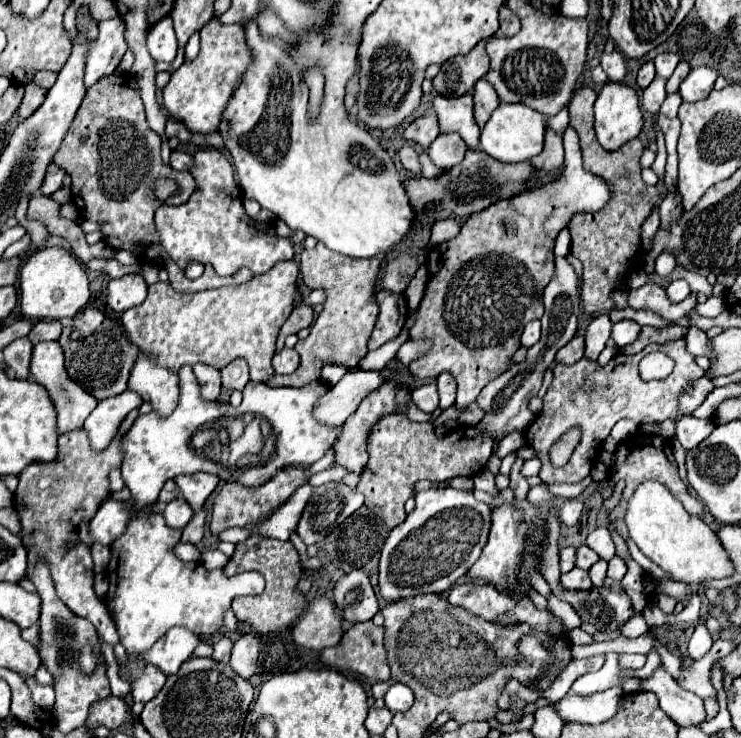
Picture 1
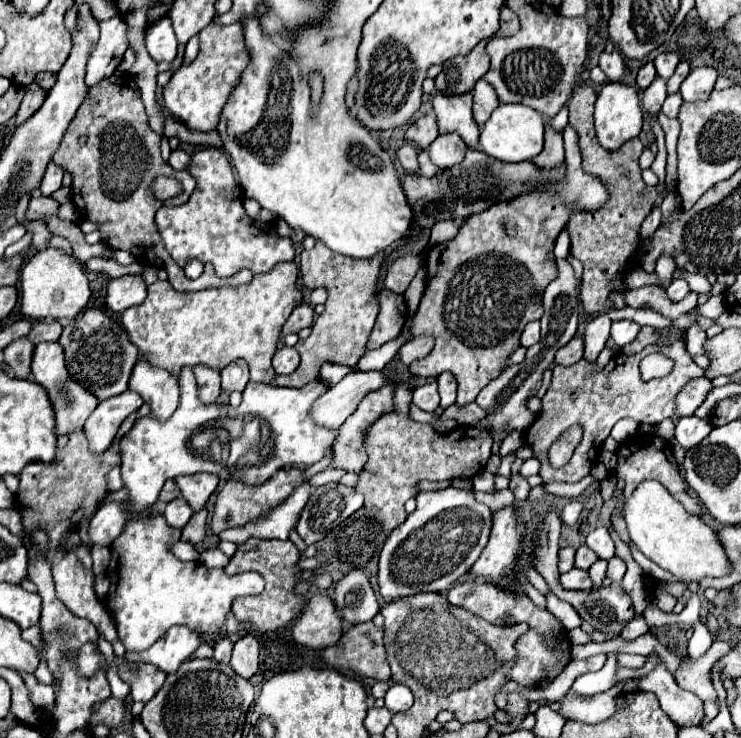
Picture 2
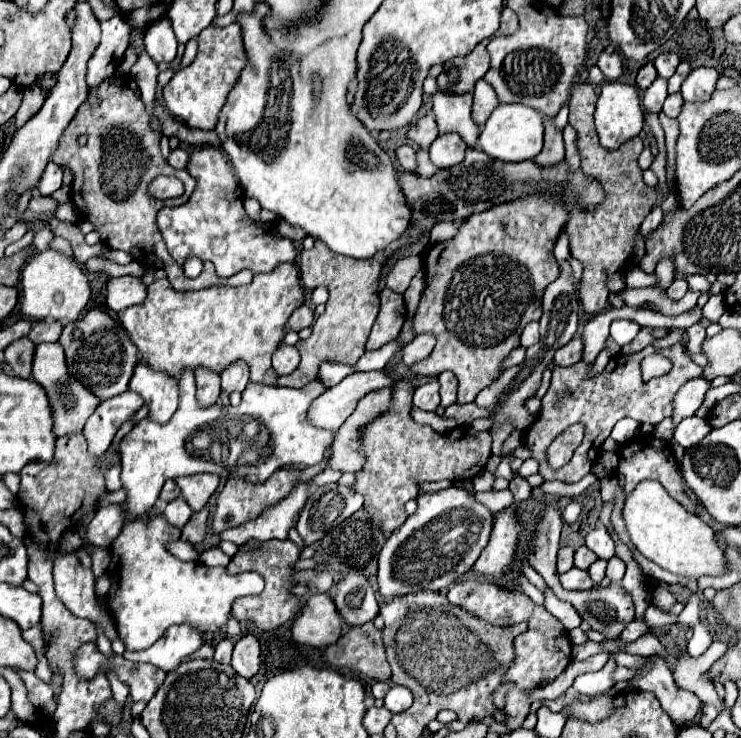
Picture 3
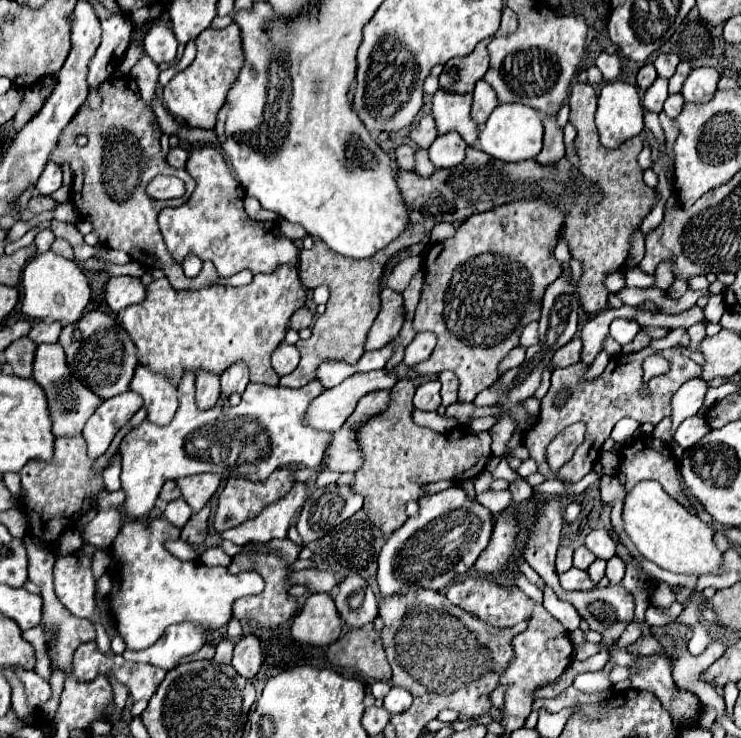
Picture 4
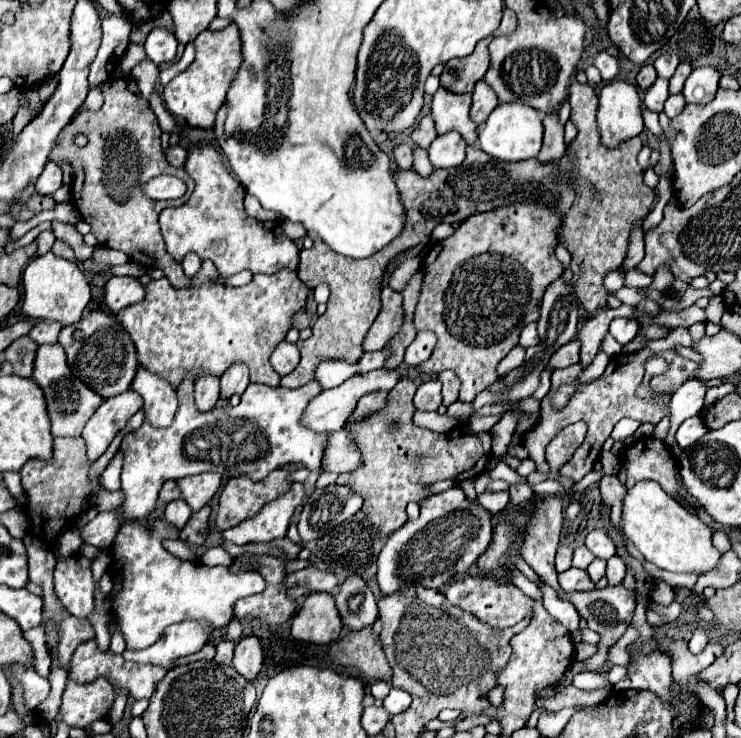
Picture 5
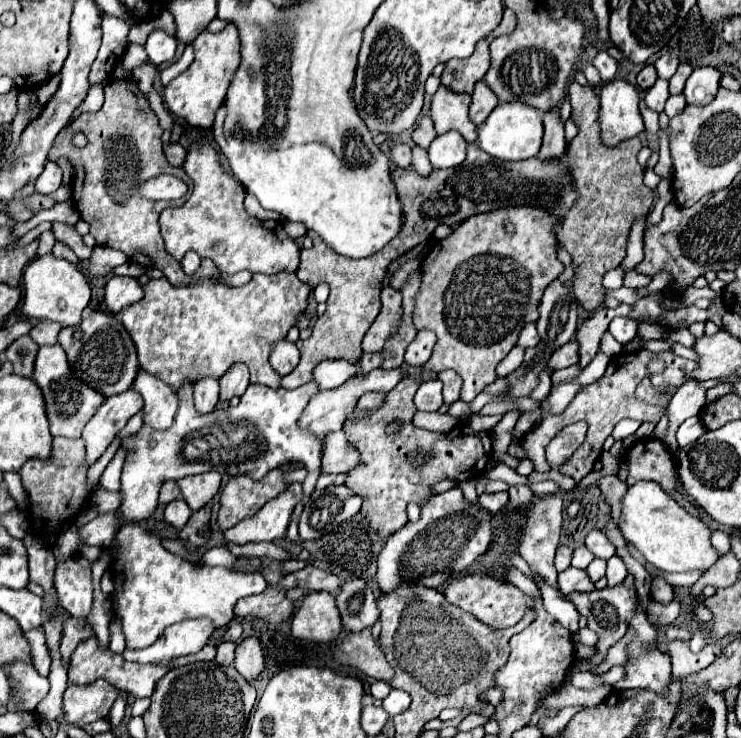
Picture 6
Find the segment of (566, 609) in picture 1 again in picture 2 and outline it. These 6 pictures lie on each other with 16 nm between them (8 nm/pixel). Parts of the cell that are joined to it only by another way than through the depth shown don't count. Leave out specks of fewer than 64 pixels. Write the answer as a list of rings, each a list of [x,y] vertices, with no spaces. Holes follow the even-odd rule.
[[[552,592],[546,594],[546,610],[548,610],[550,614],[554,614],[554,616],[562,622],[562,626],[564,626],[566,630],[576,628],[576,626],[580,626],[580,622],[582,622],[580,616],[578,616],[578,612],[576,612],[568,602],[558,600]]]

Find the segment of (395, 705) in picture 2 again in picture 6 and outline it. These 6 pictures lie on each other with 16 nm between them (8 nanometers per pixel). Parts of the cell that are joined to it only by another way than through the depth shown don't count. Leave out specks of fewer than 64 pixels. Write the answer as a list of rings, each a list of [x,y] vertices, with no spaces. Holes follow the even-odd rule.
[[[390,690],[390,694],[382,700],[382,708],[390,714],[390,716],[396,716],[396,714],[400,714],[400,712],[404,712],[406,708],[408,708],[408,704],[410,704],[410,696],[406,694],[406,692],[402,692],[402,690]]]

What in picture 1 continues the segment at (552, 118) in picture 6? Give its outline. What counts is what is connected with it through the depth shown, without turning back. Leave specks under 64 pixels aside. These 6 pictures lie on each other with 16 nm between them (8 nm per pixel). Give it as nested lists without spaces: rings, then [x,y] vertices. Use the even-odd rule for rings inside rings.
[[[552,128],[546,130],[546,144],[544,150],[530,160],[534,168],[544,174],[544,172],[554,172],[564,164],[564,148],[562,148],[562,136],[552,132]]]

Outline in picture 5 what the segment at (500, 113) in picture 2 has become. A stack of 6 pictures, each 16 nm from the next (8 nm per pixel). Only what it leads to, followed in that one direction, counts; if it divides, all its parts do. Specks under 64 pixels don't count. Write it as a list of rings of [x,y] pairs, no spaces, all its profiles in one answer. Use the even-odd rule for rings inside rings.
[[[510,102],[510,104],[498,104],[488,120],[478,128],[478,148],[482,148],[486,154],[498,160],[506,162],[518,162],[538,156],[542,148],[542,114],[526,104]]]

